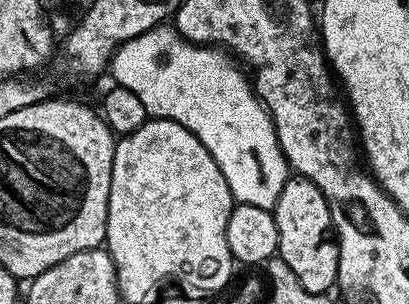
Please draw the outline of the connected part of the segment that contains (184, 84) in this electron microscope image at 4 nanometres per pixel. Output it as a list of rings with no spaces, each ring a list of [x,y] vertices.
[[[160,26],[119,45],[111,58],[109,76],[115,79],[112,81],[118,87],[133,90],[133,94],[141,98],[148,117],[177,122],[199,139],[201,146],[213,154],[213,162],[221,166],[221,174],[225,174],[225,182],[229,182],[232,201],[274,209],[289,178],[287,159],[279,145],[270,112],[256,96],[248,73],[238,66],[226,51],[214,46],[192,44],[180,32],[176,32],[174,27]]]

